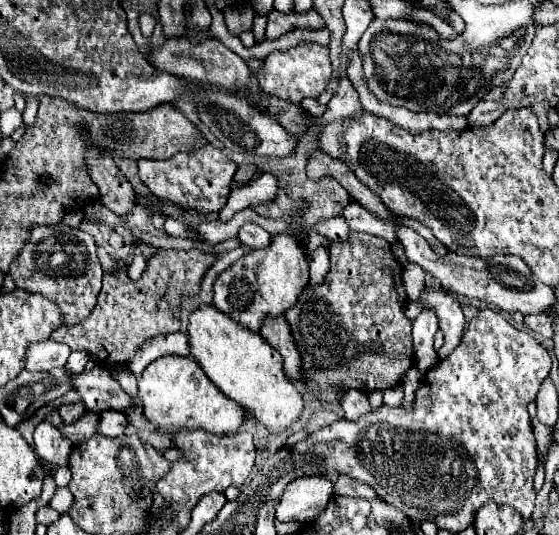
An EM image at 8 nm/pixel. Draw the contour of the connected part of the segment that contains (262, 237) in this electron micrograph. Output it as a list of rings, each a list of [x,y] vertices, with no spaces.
[[[246,223],[238,229],[238,235],[240,243],[248,249],[264,249],[266,245],[270,245],[270,233],[264,231],[260,225],[256,223]]]

